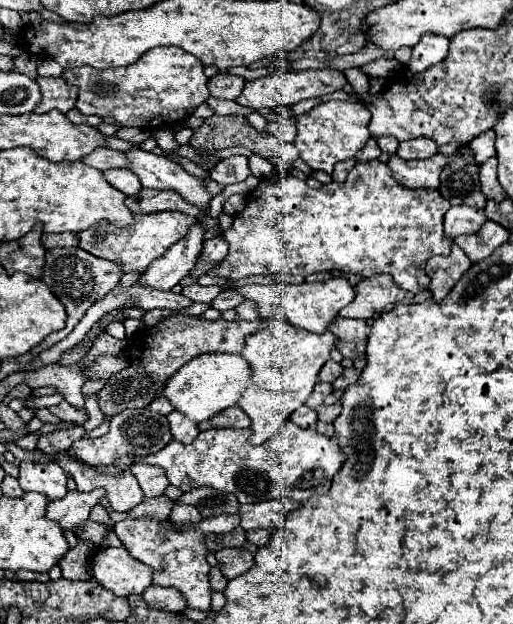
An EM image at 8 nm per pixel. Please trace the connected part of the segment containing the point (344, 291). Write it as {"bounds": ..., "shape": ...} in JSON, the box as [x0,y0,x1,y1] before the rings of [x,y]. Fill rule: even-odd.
{"bounds":[239,277,355,333],"shape":[[[333,277],[329,281],[301,283],[301,285],[279,285],[279,283],[245,285],[245,287],[239,287],[239,291],[241,291],[241,295],[245,295],[245,299],[257,303],[259,315],[263,319],[283,313],[283,315],[287,315],[291,325],[311,331],[311,333],[325,333],[333,325],[337,313],[355,299],[355,289],[345,277]]]}

